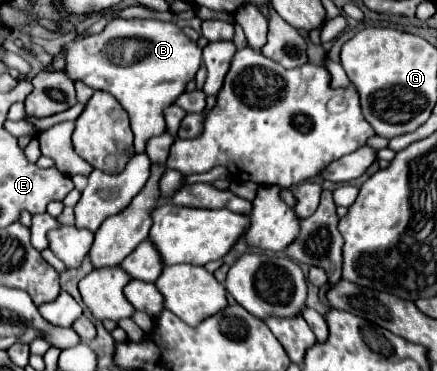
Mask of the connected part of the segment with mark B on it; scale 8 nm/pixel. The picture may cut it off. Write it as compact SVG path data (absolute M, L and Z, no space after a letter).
M121 18L111 20L103 32L67 42L61 48L61 56L65 60L63 72L73 82L83 82L89 88L101 88L105 92L111 92L129 112L131 128L135 134L135 152L145 152L147 142L153 136L165 132L167 126L163 110L175 104L175 100L185 92L187 84L195 78L201 66L201 48L195 42L191 42L175 22L161 20L121 20Z

